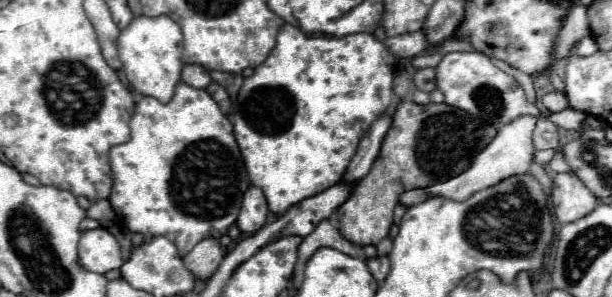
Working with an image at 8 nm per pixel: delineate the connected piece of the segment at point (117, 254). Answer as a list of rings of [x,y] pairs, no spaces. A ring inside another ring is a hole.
[[[105,228],[87,230],[81,234],[79,240],[79,262],[85,270],[97,274],[105,274],[113,268],[119,268],[123,264],[119,242]]]

